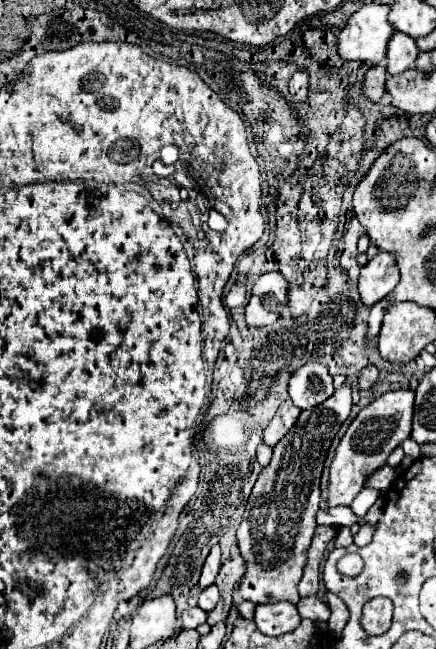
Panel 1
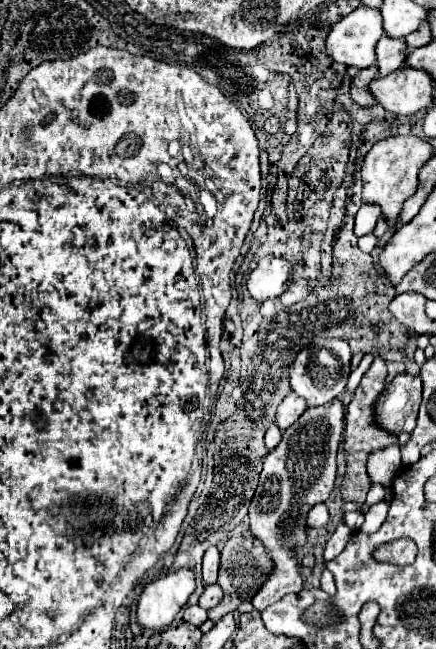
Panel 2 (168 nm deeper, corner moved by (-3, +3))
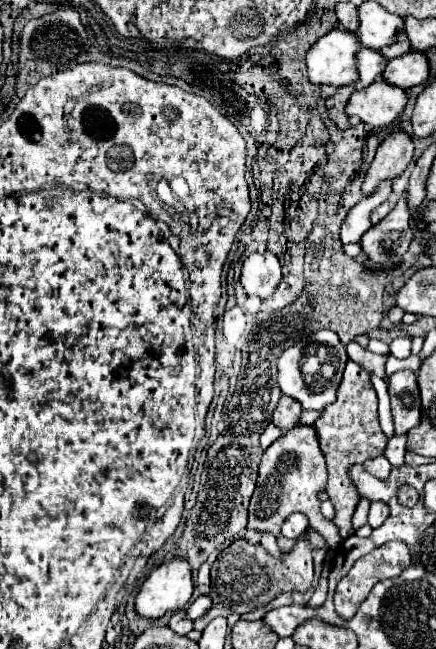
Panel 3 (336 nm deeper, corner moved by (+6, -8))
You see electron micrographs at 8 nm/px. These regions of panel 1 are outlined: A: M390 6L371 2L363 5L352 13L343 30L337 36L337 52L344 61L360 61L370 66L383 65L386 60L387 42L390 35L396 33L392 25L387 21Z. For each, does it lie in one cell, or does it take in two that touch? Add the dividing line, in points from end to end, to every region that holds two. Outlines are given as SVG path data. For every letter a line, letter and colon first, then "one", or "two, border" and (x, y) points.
A: one

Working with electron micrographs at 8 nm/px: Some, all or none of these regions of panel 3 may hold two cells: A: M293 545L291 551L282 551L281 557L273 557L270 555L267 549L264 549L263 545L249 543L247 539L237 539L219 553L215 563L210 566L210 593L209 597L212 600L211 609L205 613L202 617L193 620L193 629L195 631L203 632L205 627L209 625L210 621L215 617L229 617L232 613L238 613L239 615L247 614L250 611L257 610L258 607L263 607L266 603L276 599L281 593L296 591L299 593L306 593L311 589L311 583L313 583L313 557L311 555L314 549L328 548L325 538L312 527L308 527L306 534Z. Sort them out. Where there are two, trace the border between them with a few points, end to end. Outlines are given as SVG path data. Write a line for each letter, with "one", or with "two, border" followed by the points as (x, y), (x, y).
A: one

